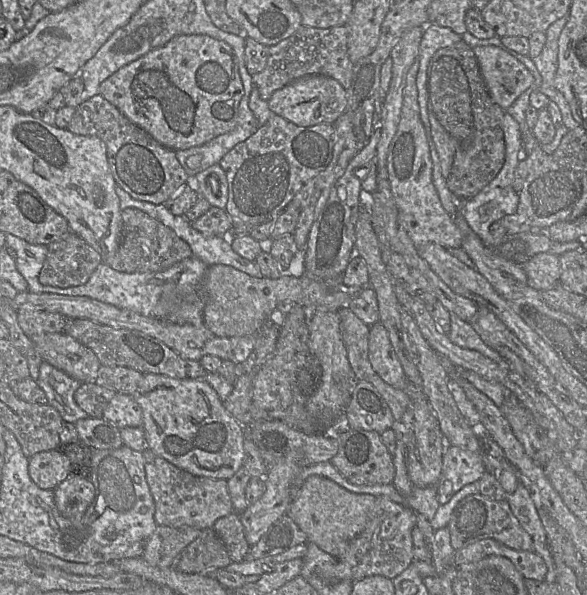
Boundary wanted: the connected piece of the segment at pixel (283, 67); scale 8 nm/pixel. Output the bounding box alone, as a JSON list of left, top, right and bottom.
[252,25,353,101]

